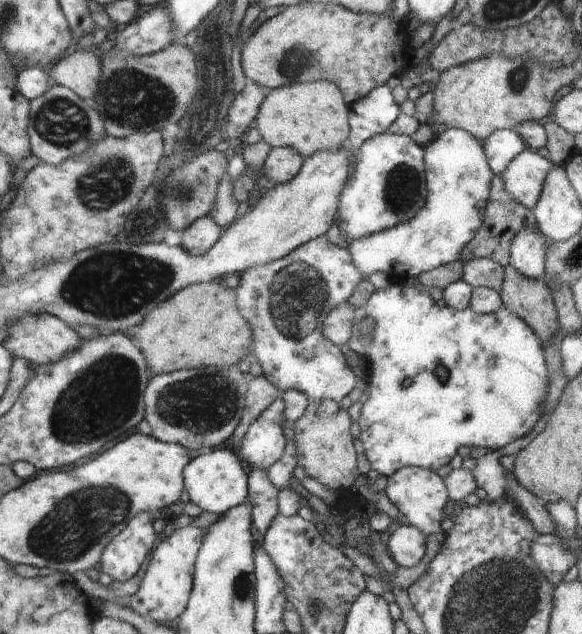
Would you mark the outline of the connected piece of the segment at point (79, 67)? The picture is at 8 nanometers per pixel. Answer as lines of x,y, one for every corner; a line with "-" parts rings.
78,47
61,57
48,70
53,84
70,88
83,100
91,102
103,76
103,61
92,51

